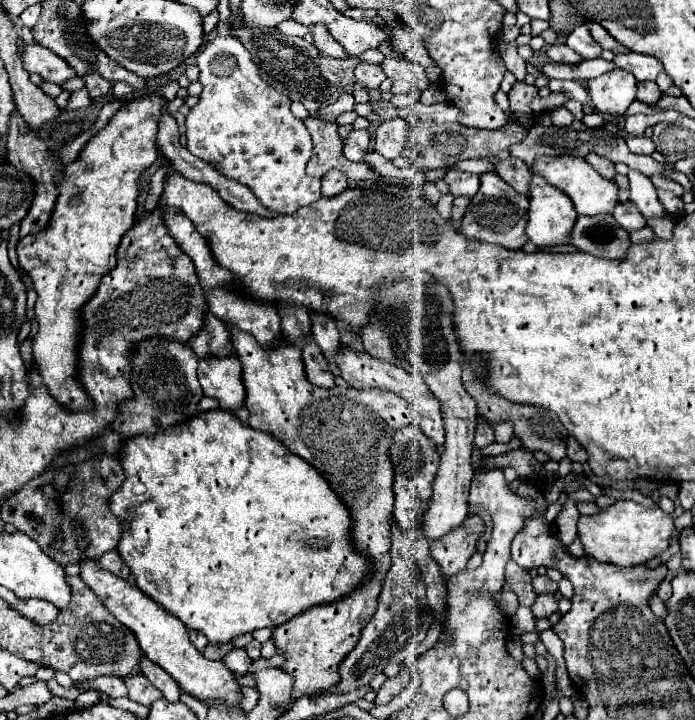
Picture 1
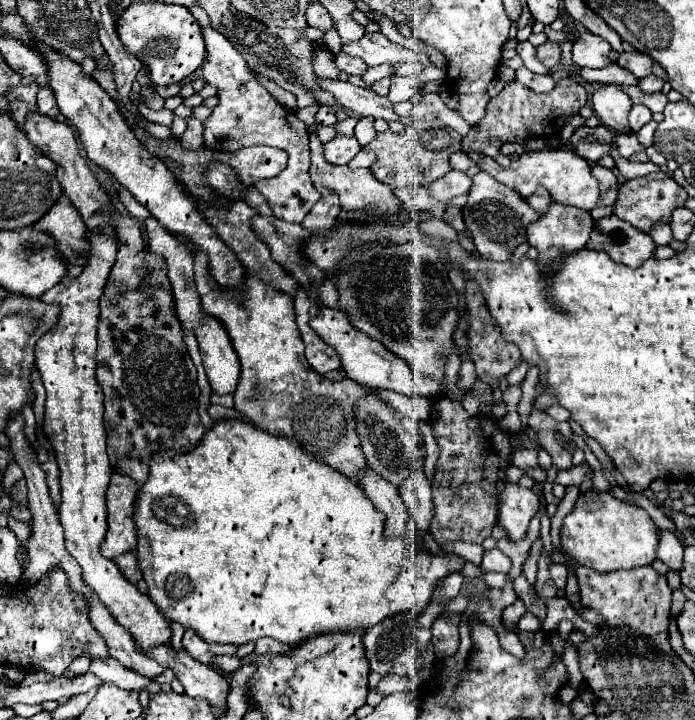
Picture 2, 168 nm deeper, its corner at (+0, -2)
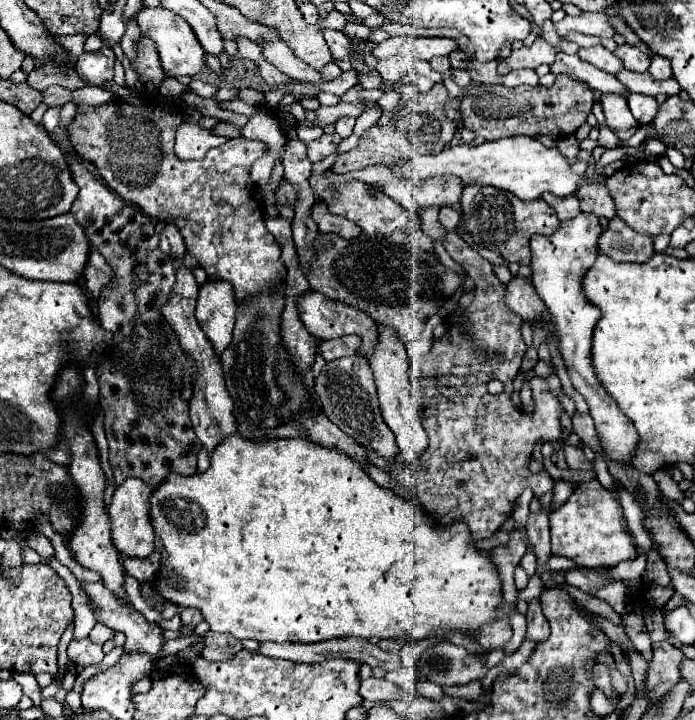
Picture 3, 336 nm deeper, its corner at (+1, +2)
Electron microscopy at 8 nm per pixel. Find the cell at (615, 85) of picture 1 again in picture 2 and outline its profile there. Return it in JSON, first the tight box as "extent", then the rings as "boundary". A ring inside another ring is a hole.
{"extent":[592,84,632,132],"boundary":[[[606,84],[592,92],[592,106],[598,120],[612,128],[614,132],[628,132],[628,112],[632,108],[632,100],[620,86]]]}

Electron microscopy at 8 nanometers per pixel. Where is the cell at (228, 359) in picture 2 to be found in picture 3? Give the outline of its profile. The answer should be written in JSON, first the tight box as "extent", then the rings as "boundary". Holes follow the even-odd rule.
{"extent":[195,280,235,354],"boundary":[[[205,280],[199,288],[195,316],[217,354],[231,342],[235,308],[235,292],[231,292],[231,284],[207,284]]]}

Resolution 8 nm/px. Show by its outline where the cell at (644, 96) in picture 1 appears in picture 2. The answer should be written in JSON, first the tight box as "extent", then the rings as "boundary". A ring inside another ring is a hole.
{"extent":[638,76,662,94],"boundary":[[[646,76],[638,82],[638,88],[646,94],[654,94],[654,92],[660,92],[662,90],[662,78],[656,78],[656,76]]]}

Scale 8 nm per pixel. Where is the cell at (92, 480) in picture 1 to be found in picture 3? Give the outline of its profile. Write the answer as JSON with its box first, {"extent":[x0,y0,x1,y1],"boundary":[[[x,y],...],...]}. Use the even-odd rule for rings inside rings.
{"extent":[109,478,155,558],"boundary":[[[127,478],[119,488],[113,492],[113,502],[109,506],[109,516],[111,516],[111,538],[113,546],[123,552],[123,556],[137,556],[145,558],[153,554],[155,550],[155,536],[153,536],[153,526],[151,526],[151,514],[149,514],[149,498],[151,498],[153,488],[143,484],[139,478]]]}

